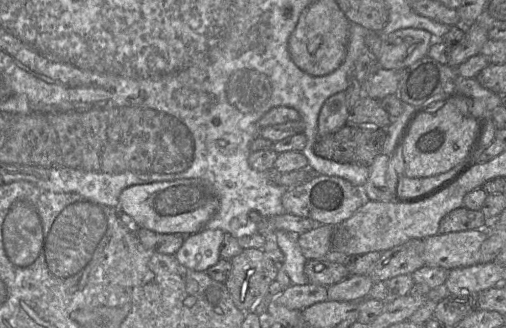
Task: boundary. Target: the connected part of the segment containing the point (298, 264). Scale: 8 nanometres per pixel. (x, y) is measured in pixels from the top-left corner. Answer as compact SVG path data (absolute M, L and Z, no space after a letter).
M275 231L274 237L284 254L283 269L290 277L293 285L308 284L309 280L305 274L306 257L303 255L297 241L297 236L285 231Z

